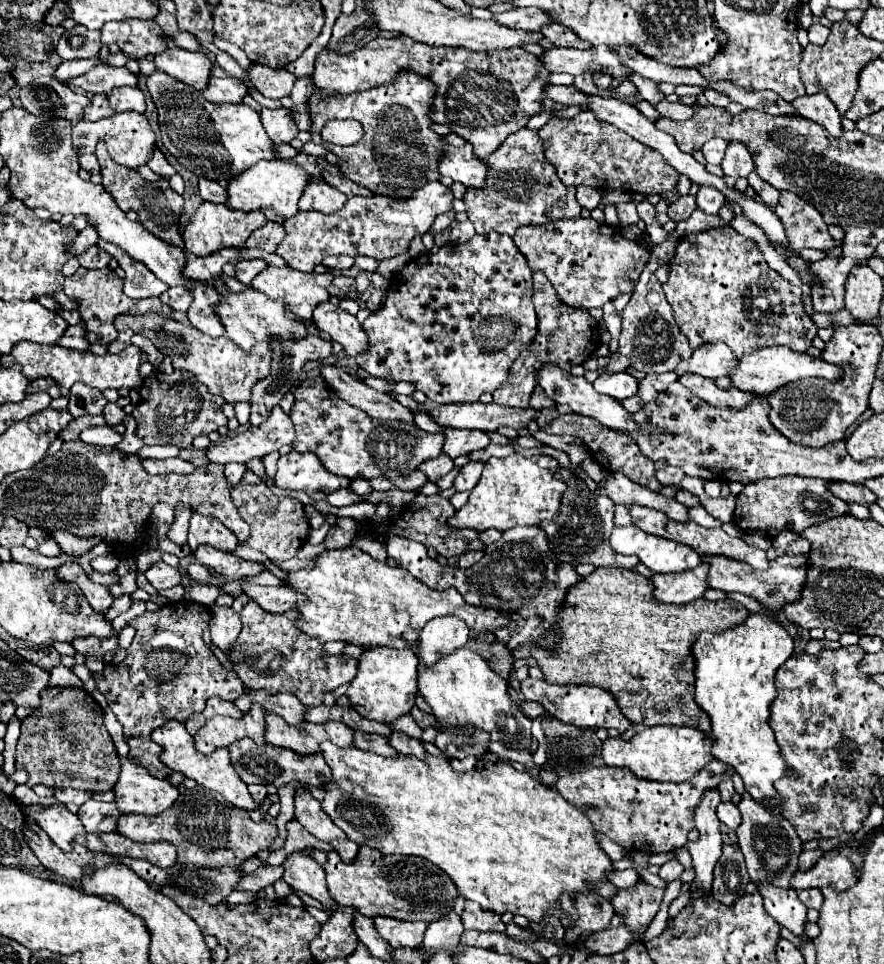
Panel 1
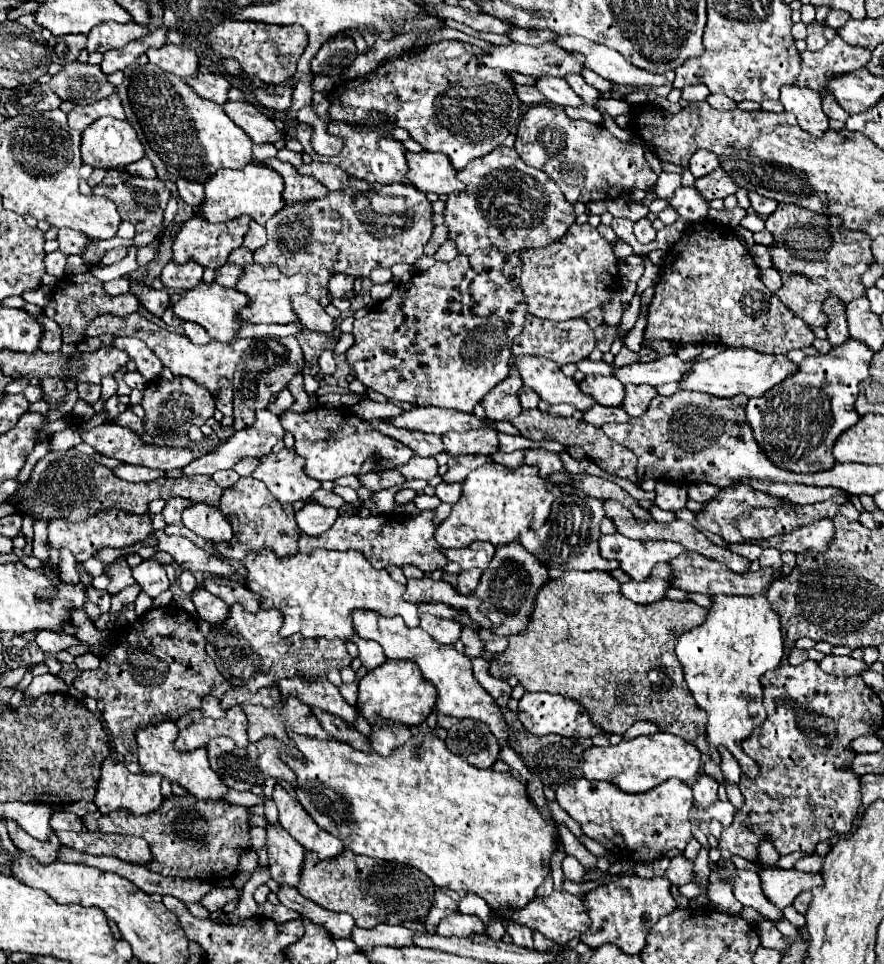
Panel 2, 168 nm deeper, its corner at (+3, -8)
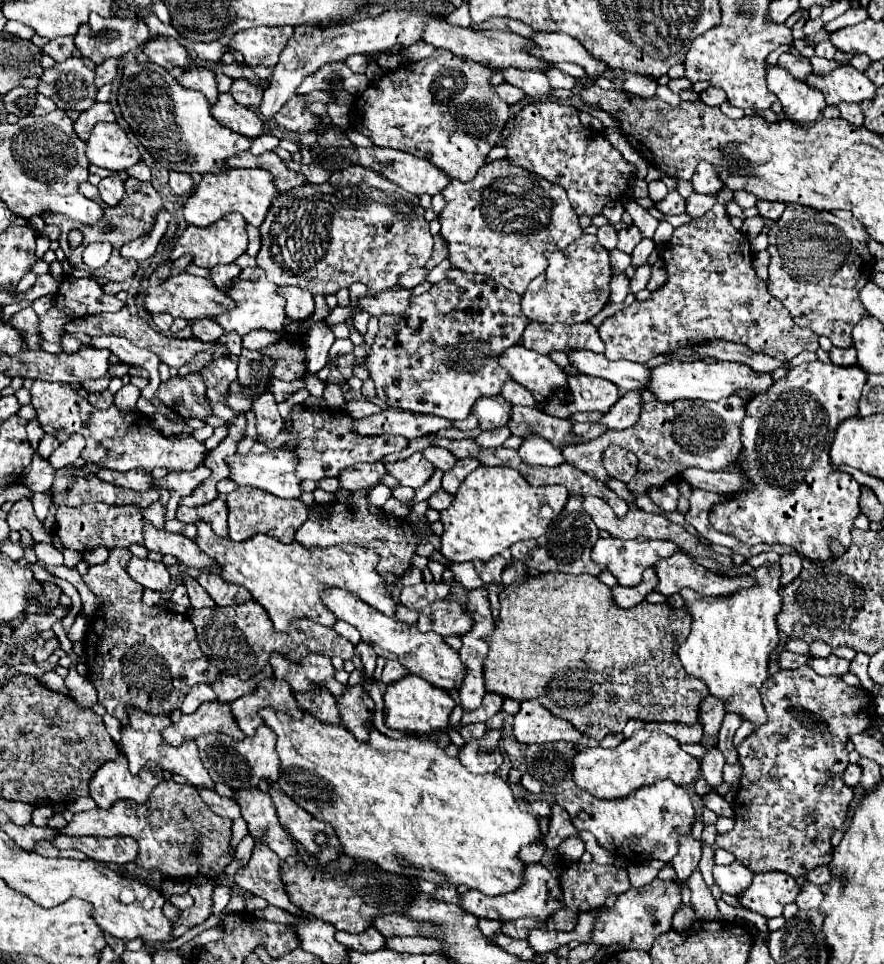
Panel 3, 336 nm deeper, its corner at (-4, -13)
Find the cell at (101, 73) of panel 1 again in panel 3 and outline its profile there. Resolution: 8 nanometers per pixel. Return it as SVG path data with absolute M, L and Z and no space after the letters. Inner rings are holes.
M69 57L49 69L43 69L35 91L51 97L63 111L85 111L95 105L97 87L93 85L93 79L93 69L85 67L81 59Z

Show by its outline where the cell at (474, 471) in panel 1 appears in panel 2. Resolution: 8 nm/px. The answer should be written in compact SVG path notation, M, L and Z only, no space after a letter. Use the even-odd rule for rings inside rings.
M442 482L436 486L436 496L442 500L442 502L448 502L448 504L456 504L458 498L462 496L462 482Z

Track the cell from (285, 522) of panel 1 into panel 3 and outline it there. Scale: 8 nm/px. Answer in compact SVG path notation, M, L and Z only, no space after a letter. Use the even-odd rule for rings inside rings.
M237 487L233 493L229 493L227 507L229 507L231 541L241 541L241 539L249 539L249 535L265 533L265 535L273 535L275 539L281 539L283 543L289 543L295 539L295 531L307 519L307 507L299 499L277 499L275 495L269 495L253 487Z

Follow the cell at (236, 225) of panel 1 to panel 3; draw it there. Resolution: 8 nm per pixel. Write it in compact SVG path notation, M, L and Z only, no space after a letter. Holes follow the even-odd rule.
M237 213L223 215L219 221L215 221L209 227L193 227L193 225L189 225L177 237L177 241L175 241L173 249L171 249L171 259L175 261L181 255L189 253L193 257L193 263L197 267L205 267L205 269L211 269L213 265L219 265L219 263L233 263L247 249L247 231L245 231L245 225L247 225L245 219L241 219L241 215L237 215Z

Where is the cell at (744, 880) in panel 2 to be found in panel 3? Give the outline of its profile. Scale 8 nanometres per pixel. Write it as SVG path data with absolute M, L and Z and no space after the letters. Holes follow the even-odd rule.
M733 861L731 865L715 865L713 867L713 879L715 879L715 885L723 891L723 893L729 893L729 895L739 895L745 887L749 887L751 879L753 879L753 873L749 869L745 869L745 865Z

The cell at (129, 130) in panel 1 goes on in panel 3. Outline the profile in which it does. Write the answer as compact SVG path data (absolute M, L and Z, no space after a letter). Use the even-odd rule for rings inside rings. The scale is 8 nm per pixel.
M97 123L87 139L87 157L93 165L123 171L141 161L137 147L117 123Z

